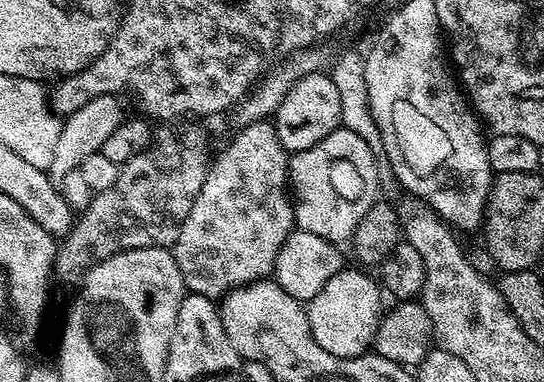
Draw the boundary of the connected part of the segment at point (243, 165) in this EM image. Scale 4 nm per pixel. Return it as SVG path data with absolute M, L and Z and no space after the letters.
M270 119L242 125L223 153L210 161L207 177L189 210L189 218L173 245L175 261L181 270L184 289L218 301L234 288L244 288L254 280L266 280L275 271L275 259L289 234L296 227L295 209L289 195L289 154L277 138Z

